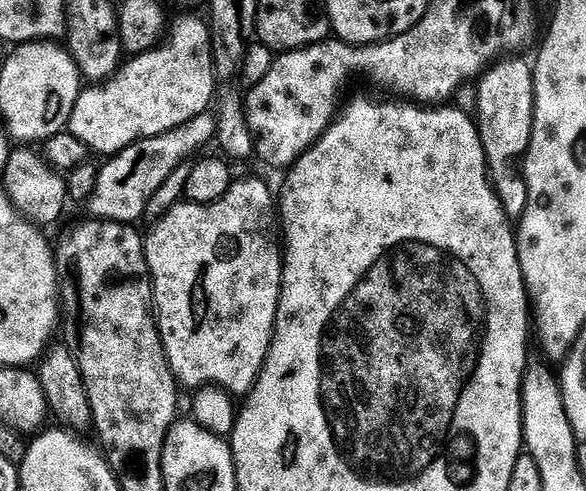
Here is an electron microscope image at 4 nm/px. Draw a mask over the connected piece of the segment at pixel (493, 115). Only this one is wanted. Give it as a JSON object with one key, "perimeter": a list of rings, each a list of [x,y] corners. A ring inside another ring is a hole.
{"perimeter":[[[507,55],[496,60],[494,64],[483,70],[475,85],[474,116],[477,118],[479,138],[487,156],[487,171],[491,184],[495,186],[495,194],[501,199],[501,207],[508,219],[522,217],[527,202],[527,184],[523,178],[522,163],[527,156],[527,148],[533,135],[533,115],[535,114],[535,74],[532,66],[527,65],[519,55]]]}

